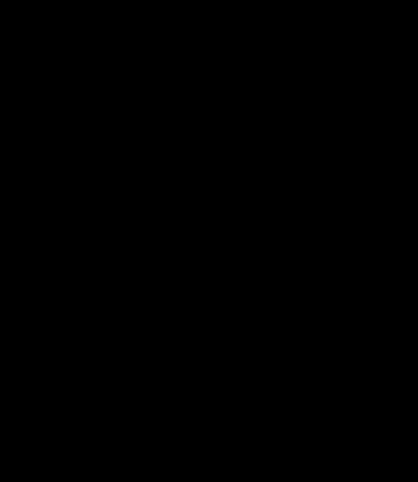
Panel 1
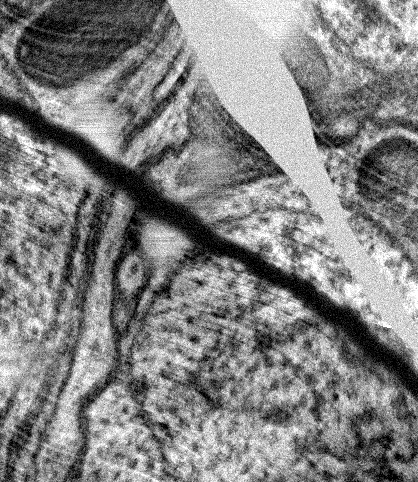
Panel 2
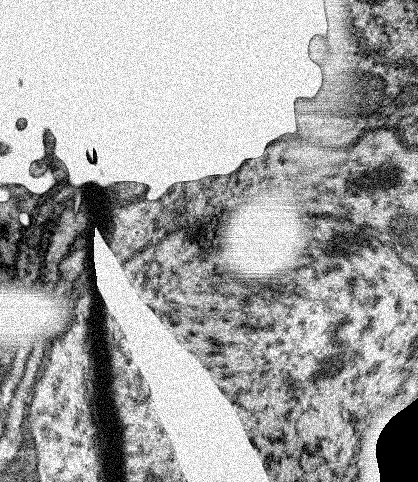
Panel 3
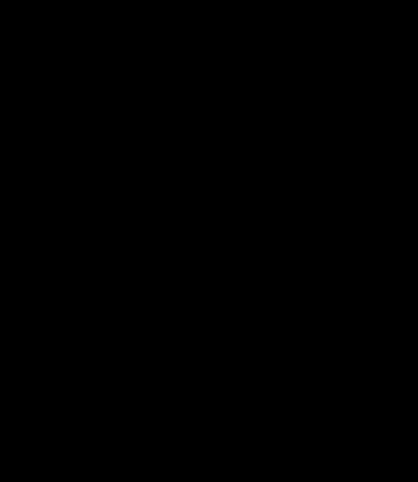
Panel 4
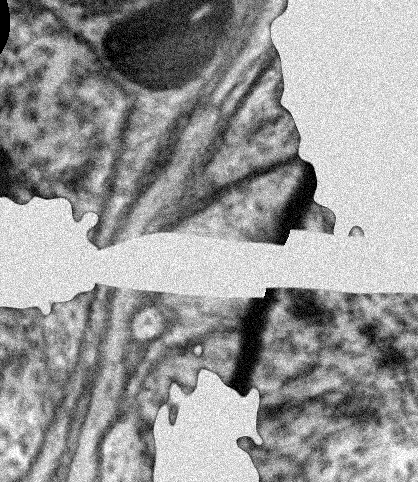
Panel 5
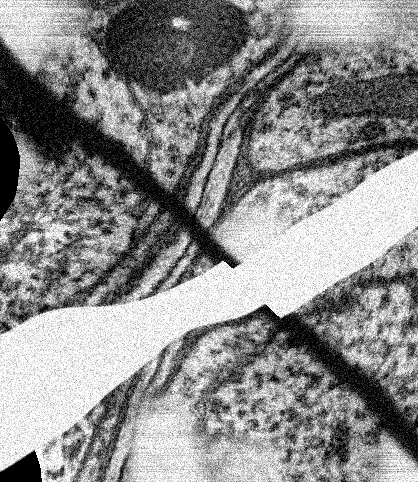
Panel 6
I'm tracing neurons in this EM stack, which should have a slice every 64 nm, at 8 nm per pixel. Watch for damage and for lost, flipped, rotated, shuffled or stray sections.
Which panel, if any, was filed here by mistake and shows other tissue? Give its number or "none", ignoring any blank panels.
none

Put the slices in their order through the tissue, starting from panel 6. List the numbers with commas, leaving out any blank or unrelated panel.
6, 3, 5, 2

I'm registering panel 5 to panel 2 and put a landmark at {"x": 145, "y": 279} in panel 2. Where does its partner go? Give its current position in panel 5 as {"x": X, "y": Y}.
{"x": 158, "y": 333}

